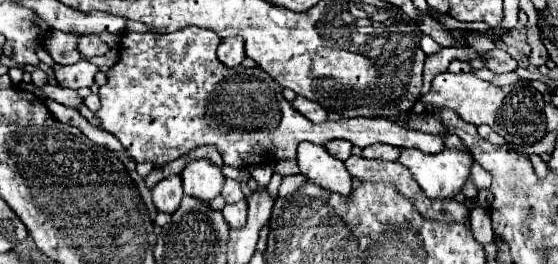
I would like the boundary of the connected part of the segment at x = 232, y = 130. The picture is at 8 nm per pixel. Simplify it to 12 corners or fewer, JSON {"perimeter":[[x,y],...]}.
{"perimeter":[[124,32],[100,128],[134,162],[224,164],[334,138],[444,150],[386,118],[314,124],[216,32]]}

